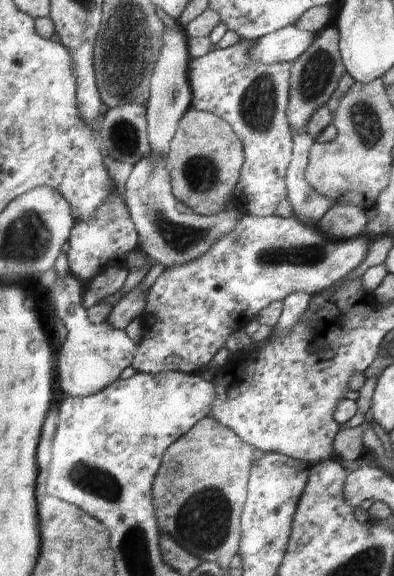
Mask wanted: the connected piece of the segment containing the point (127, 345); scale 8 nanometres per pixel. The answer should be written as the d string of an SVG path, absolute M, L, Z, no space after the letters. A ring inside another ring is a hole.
M72 271L56 280L52 293L52 303L56 316L63 320L68 329L68 339L63 344L58 358L60 384L69 397L88 397L117 382L123 372L132 366L140 344L137 344L127 330L111 328L109 321L95 324L91 322L83 295L86 284Z

